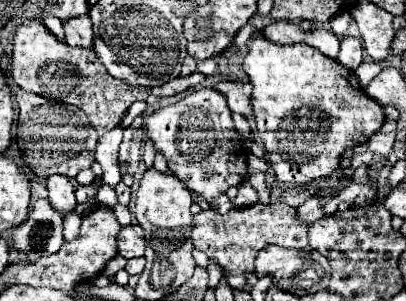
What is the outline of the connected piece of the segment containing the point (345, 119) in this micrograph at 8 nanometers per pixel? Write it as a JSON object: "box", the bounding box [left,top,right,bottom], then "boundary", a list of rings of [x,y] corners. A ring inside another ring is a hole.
{"box":[243,38,385,184],"boundary":[[[253,38],[249,42],[249,52],[245,56],[243,68],[253,84],[253,112],[257,122],[257,132],[267,148],[267,160],[275,170],[279,182],[311,184],[331,176],[347,150],[365,144],[385,122],[383,108],[371,102],[363,94],[355,72],[341,66],[337,60],[327,58],[309,44],[273,44],[265,38]]]}

